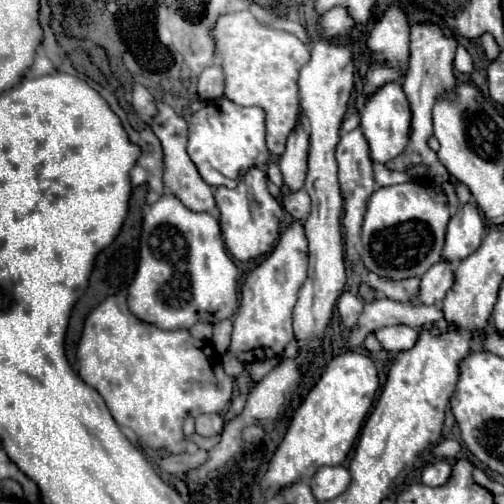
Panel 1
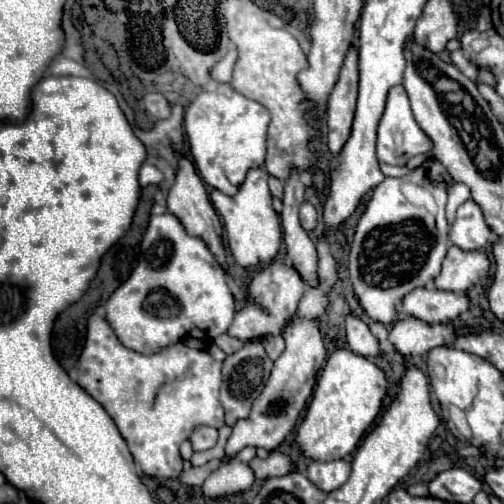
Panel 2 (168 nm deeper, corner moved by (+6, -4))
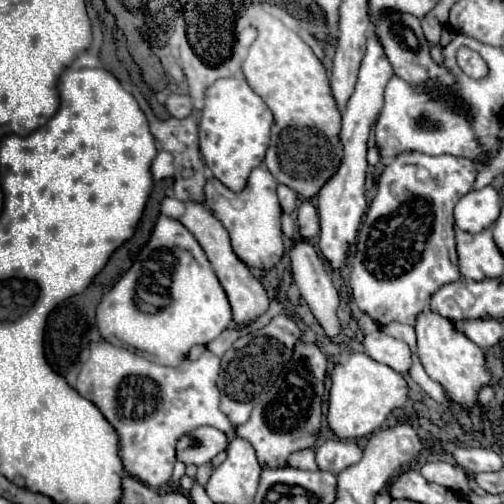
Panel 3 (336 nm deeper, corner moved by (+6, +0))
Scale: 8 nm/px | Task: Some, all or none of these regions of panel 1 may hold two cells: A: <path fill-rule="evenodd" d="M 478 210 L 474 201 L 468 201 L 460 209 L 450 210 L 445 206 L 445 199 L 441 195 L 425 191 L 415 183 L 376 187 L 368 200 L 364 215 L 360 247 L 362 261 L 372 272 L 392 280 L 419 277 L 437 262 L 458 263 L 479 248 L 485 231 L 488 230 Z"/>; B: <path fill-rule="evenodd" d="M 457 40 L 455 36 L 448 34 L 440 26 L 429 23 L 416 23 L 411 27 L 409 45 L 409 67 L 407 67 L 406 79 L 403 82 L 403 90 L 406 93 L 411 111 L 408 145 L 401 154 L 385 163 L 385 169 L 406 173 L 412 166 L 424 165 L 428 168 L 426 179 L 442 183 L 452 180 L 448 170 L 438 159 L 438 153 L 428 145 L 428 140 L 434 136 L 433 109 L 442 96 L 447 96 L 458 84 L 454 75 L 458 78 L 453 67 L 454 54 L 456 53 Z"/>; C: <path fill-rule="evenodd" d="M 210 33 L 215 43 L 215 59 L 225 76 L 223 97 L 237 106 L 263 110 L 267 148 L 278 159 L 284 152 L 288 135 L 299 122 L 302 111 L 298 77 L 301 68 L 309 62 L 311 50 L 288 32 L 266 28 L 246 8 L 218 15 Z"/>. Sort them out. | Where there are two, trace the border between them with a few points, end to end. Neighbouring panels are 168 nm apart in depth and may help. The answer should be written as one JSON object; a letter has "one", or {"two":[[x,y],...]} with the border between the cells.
{"A":{"two":[[452,210],[445,227],[443,245],[440,250],[442,260]]},"B":"one","C":"one"}

